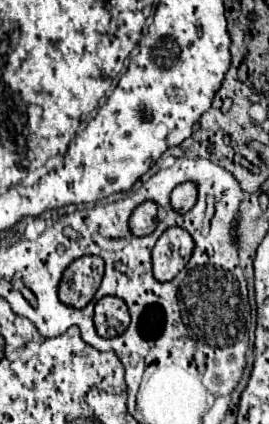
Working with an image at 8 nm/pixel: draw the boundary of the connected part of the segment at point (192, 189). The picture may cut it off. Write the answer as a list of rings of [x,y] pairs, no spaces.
[[[182,182],[174,188],[174,192],[170,196],[170,202],[172,202],[172,208],[176,212],[184,214],[196,204],[196,198],[198,198],[198,188],[194,186],[194,182]]]

